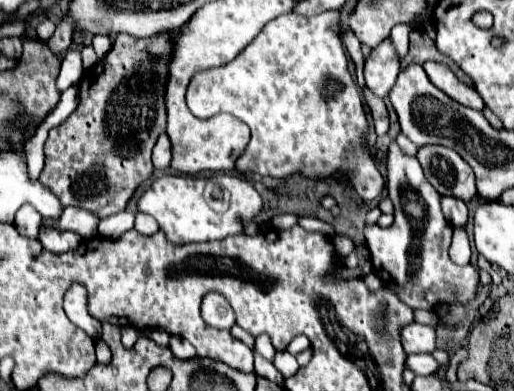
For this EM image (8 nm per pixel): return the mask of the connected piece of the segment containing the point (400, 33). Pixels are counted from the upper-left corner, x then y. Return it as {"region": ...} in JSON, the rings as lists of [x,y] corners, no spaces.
{"region":[[[394,26],[392,32],[390,32],[390,40],[392,40],[392,46],[398,54],[398,60],[402,60],[406,54],[408,54],[408,34],[410,34],[412,28],[406,28],[406,26]]]}

